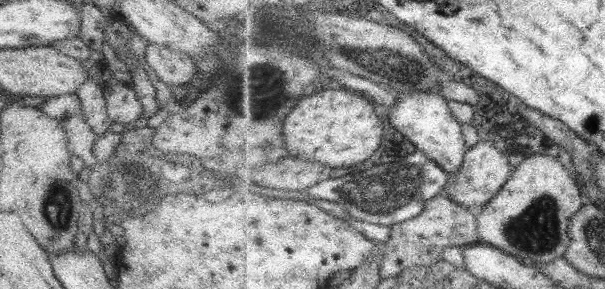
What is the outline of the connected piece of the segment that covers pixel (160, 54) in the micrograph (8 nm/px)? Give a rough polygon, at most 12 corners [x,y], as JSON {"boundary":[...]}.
{"boundary":[[146,46],[145,62],[172,87],[199,70],[187,53]]}

